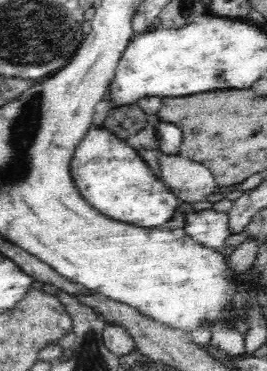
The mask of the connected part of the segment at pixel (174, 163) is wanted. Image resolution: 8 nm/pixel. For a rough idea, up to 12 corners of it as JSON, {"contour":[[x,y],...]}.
{"contour":[[159,150],[160,179],[181,203],[219,188],[207,167]]}

